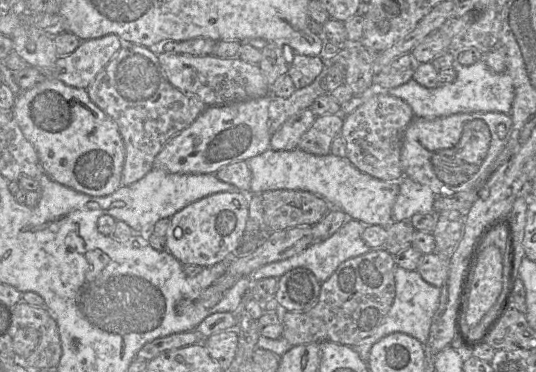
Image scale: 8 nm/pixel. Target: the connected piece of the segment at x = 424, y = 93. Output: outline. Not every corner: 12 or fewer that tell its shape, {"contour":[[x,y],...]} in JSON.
{"contour":[[453,60],[456,79],[387,89],[417,118],[509,114],[514,86],[483,60]]}

